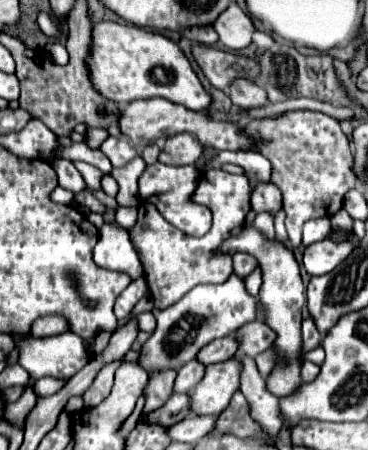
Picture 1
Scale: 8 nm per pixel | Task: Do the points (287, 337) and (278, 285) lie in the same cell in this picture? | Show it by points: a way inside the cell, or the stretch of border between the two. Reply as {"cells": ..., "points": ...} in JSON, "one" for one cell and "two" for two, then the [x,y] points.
{"cells":"one","points":[[280,311]]}

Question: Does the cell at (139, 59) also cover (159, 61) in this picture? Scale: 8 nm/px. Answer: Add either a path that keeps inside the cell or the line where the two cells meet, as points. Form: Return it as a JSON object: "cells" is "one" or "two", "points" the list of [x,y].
{"cells":"one","points":[[149,56]]}

